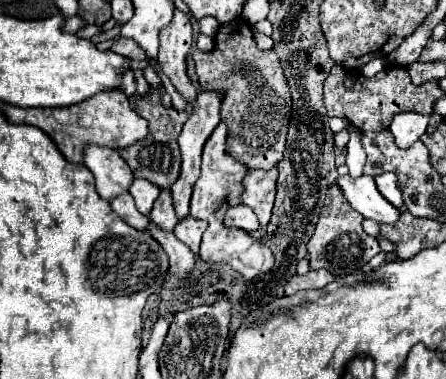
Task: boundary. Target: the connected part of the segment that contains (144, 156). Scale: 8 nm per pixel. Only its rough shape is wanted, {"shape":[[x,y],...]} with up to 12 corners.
{"shape":[[155,89],[137,99],[147,139],[119,151],[135,177],[169,189],[181,171],[187,113],[161,107]]}

